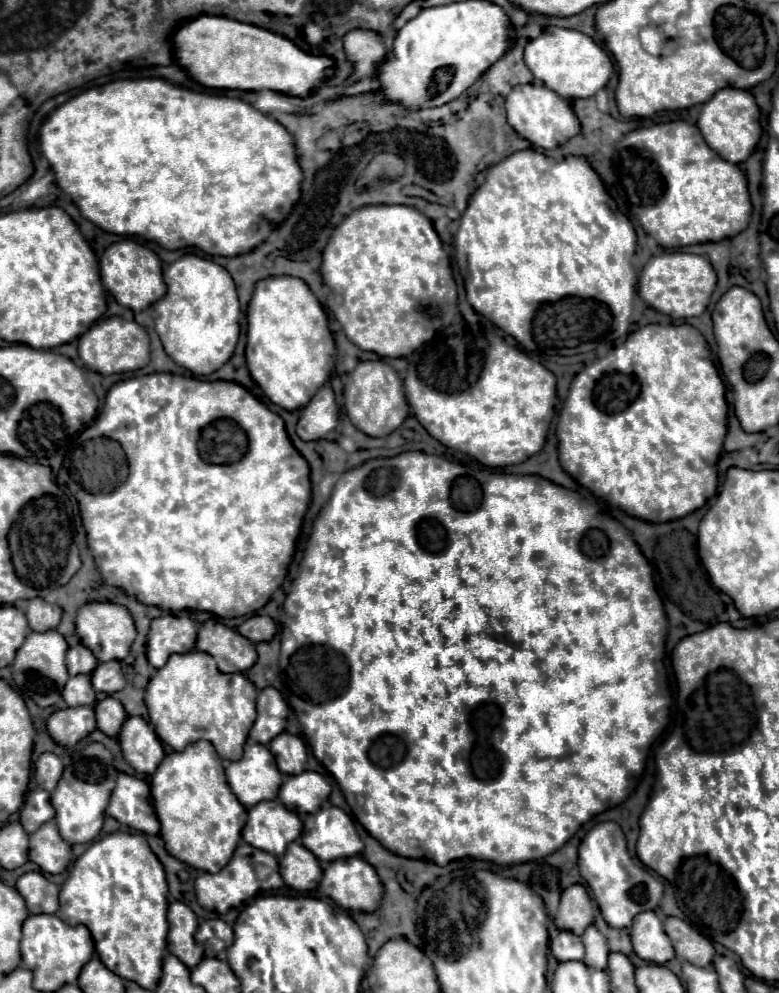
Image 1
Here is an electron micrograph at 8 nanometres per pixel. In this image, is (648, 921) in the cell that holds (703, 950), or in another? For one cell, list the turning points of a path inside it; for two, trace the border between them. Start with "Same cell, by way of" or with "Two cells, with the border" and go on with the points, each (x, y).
Two cells, with the border (663, 918), (663, 925), (666, 934), (668, 934), (668, 936), (670, 937), (670, 940), (672, 941), (675, 950), (675, 958)

